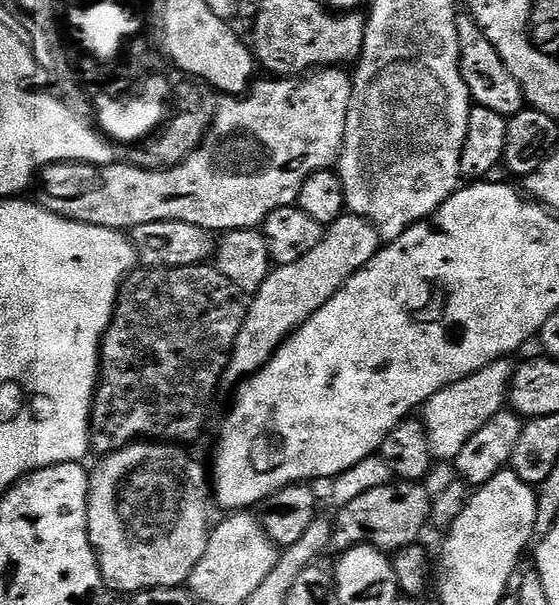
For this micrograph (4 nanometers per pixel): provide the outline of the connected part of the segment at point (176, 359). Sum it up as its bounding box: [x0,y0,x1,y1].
[90,265,249,456]

